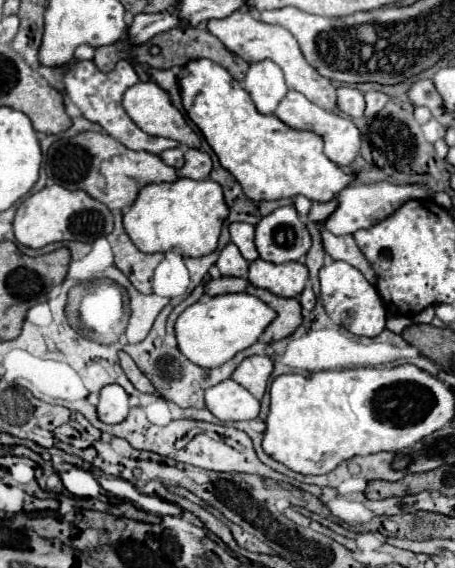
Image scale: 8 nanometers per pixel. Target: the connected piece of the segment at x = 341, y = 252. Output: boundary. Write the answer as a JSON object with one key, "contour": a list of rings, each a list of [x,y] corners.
{"contour":[[[323,229],[321,231],[321,243],[323,243],[323,249],[325,249],[327,255],[331,255],[333,259],[347,261],[349,265],[353,265],[355,269],[359,269],[371,285],[377,283],[375,273],[373,273],[369,261],[365,261],[365,257],[363,257],[361,251],[357,253],[357,245],[355,245],[353,235],[333,235],[327,229]]]}

